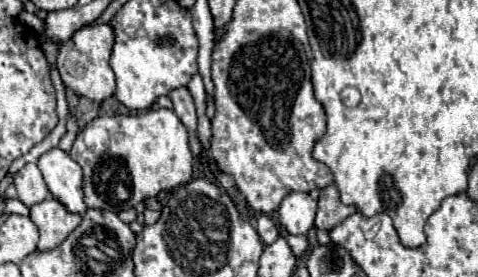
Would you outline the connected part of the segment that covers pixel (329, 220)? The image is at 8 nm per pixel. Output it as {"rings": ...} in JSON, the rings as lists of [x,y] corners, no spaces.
{"rings":[[[329,184],[321,190],[321,196],[319,196],[319,210],[317,210],[317,216],[315,216],[315,228],[331,230],[339,222],[343,222],[347,216],[351,216],[355,210],[357,210],[355,206],[343,204],[339,200],[337,186]]]}

